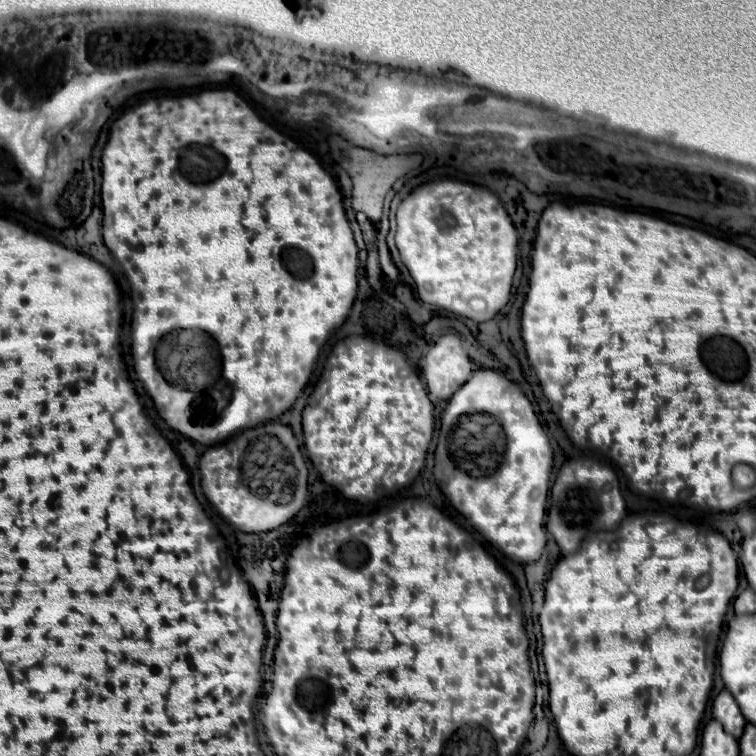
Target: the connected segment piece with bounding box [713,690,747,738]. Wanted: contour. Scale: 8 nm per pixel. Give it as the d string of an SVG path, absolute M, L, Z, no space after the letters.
M723 690L713 702L713 718L721 722L725 732L729 732L735 738L741 738L743 728L747 724L741 716L741 710L737 708L737 702L733 700L733 696L729 696L727 690Z

